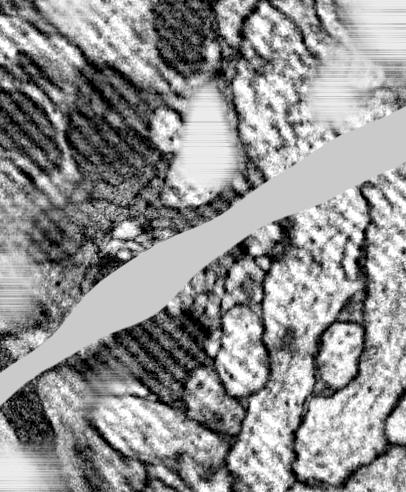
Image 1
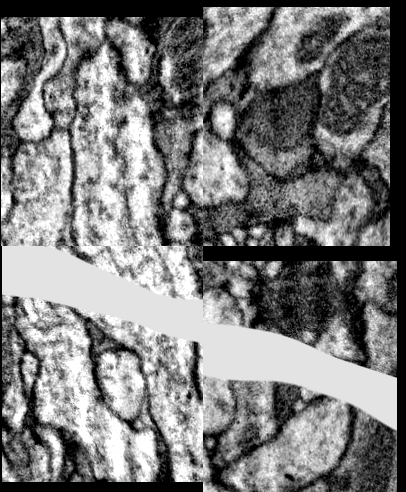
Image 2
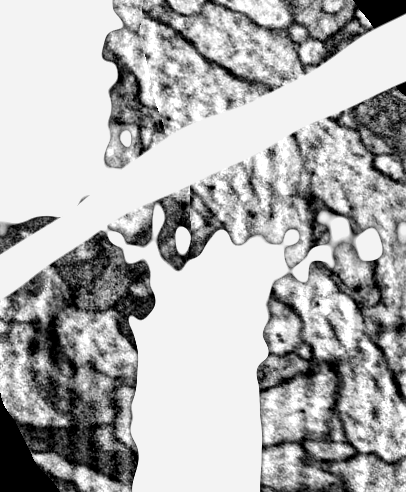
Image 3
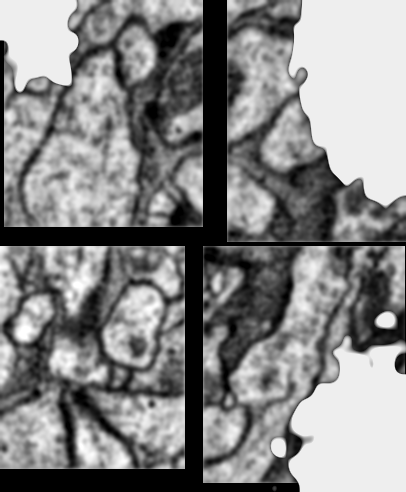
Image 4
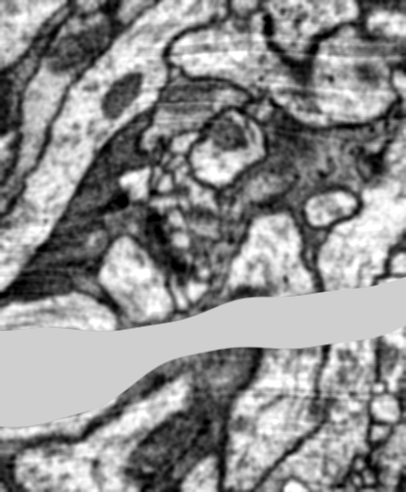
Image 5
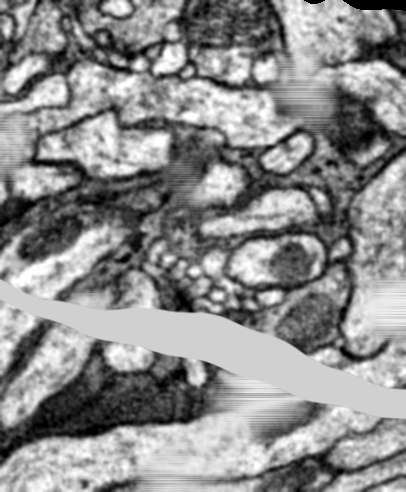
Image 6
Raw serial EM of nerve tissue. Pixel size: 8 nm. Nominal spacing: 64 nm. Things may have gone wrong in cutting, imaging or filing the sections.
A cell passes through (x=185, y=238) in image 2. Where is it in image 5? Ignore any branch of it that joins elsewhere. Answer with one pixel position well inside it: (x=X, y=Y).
(x=194, y=290)

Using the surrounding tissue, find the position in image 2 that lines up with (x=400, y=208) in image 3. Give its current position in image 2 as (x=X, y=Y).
(x=59, y=391)

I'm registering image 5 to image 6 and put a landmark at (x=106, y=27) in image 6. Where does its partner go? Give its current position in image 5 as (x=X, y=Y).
(x=382, y=485)

